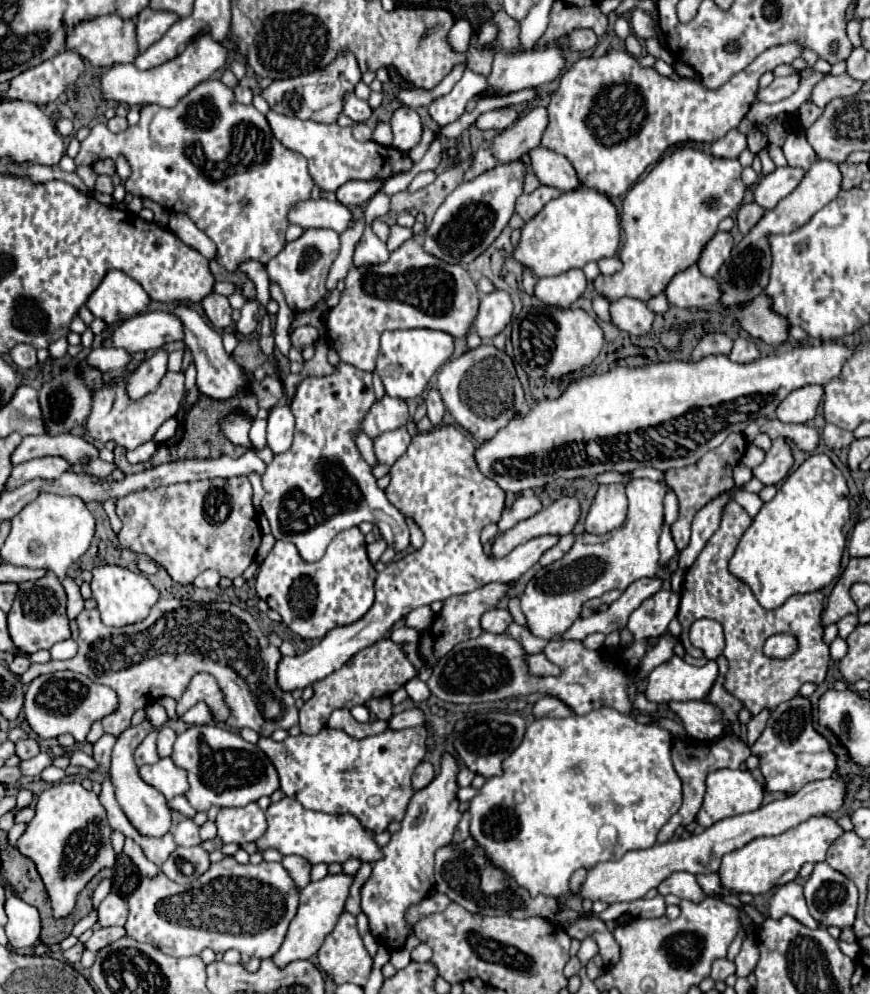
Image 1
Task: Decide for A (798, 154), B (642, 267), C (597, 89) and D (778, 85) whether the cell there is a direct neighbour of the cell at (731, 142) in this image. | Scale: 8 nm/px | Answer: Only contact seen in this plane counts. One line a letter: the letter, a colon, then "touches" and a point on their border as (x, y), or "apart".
A: apart
B: touches (720, 156)
C: touches (723, 135)
D: apart

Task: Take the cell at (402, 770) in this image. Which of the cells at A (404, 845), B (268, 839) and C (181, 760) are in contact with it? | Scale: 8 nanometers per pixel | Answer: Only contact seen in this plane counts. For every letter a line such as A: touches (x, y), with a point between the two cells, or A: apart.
A: touches (407, 806)
B: touches (331, 813)
C: touches (272, 763)

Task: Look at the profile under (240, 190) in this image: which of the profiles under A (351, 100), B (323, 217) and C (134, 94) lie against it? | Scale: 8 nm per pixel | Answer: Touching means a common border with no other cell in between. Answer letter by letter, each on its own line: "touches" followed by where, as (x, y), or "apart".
A: apart
B: touches (293, 206)
C: touches (181, 97)

